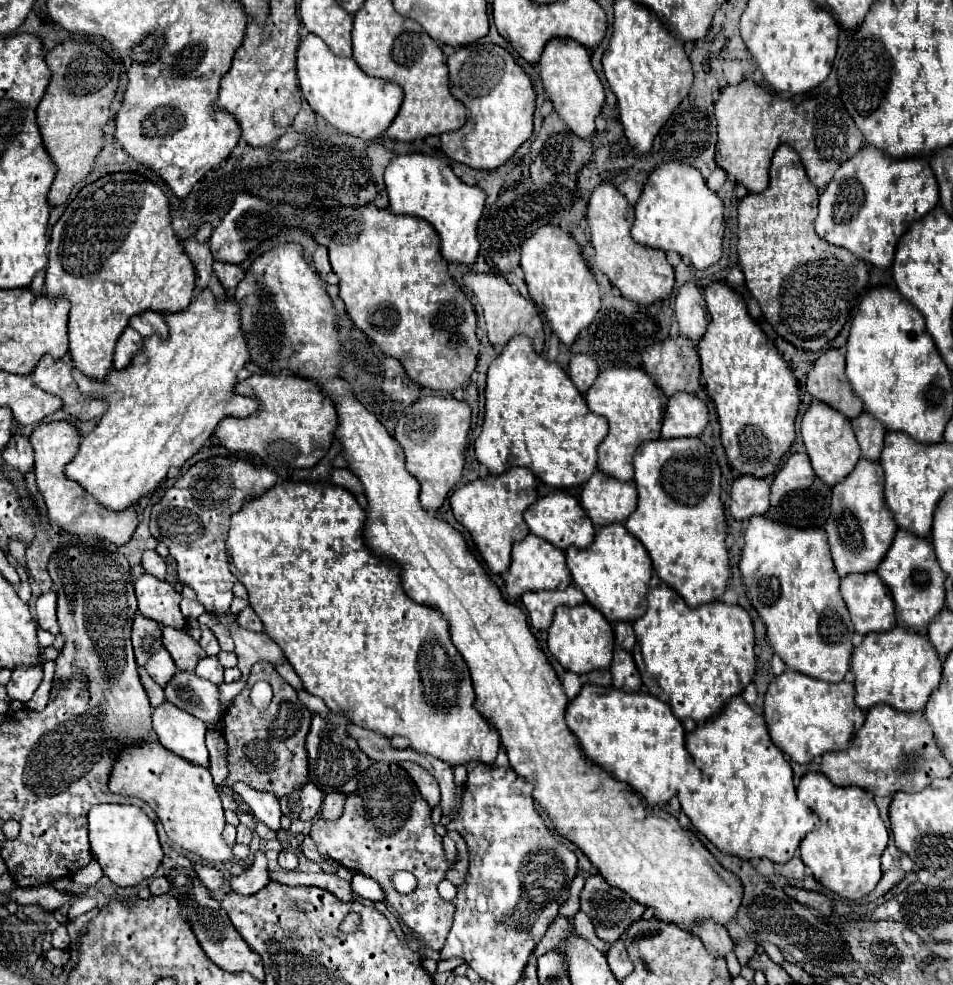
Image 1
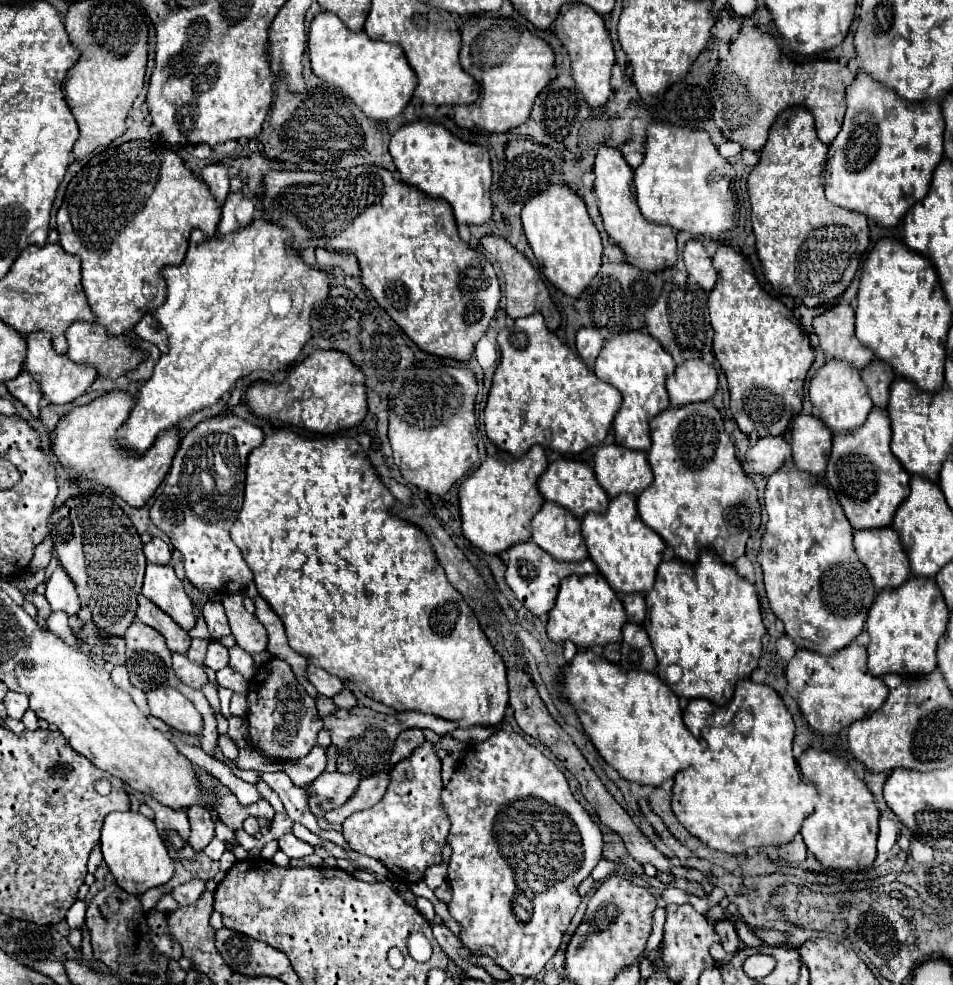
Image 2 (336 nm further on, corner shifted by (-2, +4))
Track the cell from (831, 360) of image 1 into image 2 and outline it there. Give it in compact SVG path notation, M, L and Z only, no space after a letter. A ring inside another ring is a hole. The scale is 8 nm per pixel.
M837 304L831 310L823 312L821 316L815 316L813 318L813 330L819 336L819 346L821 346L827 360L829 358L845 360L847 364L851 364L857 370L863 370L873 360L873 352L869 352L869 348L865 348L855 338L855 312L849 304Z

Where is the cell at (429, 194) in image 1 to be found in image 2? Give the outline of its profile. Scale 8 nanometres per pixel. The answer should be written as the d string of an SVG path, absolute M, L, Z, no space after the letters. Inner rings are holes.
M421 120L399 128L391 136L389 152L399 178L431 198L449 202L457 224L481 226L491 220L491 160L485 148L461 142L441 124Z

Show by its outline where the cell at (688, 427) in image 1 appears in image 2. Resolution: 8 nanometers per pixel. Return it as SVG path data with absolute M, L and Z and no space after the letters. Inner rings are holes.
M703 360L679 364L667 378L667 392L675 408L695 402L709 402L717 392L717 370Z

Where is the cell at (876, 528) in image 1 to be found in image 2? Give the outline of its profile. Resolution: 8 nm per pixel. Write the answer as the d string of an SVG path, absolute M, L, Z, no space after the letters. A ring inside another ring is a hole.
M871 410L869 418L857 432L849 436L835 436L827 464L827 484L837 494L853 530L887 528L899 504L909 496L909 474L893 460L889 452L889 416L887 412Z

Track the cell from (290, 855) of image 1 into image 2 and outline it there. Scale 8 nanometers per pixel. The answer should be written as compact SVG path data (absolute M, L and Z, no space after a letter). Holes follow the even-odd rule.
M285 834L285 836L281 836L277 842L279 842L279 850L285 852L289 858L303 858L303 856L313 854L311 844L295 838L293 834Z

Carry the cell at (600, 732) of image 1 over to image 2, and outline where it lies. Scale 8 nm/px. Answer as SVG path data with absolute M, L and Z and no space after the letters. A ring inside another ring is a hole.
M579 650L573 662L565 670L563 694L575 706L577 716L585 728L585 734L591 738L597 752L609 762L625 780L637 782L643 786L661 786L663 780L673 778L685 768L697 768L701 764L703 746L699 740L685 728L679 698L671 688L653 672L623 672L619 666L607 662L601 656L595 656L591 650Z

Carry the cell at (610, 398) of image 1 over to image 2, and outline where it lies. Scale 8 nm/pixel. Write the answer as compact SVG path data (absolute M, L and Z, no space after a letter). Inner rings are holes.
M625 332L625 336L615 336L615 340L609 340L603 346L593 372L599 380L615 386L623 396L623 404L613 422L615 444L641 452L647 452L651 448L649 420L669 408L665 380L675 368L677 364L673 362L669 352L665 352L661 344L657 344L657 340L653 340L647 332Z

